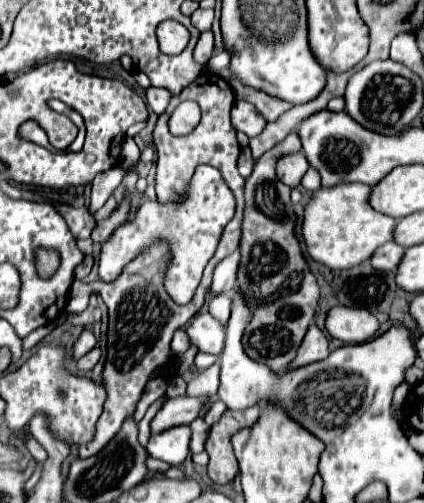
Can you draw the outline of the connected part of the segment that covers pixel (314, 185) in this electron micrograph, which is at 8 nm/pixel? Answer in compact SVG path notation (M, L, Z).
M309 168L307 174L303 176L303 182L301 182L307 190L311 192L317 192L321 188L321 178L319 178L319 172L315 168Z

